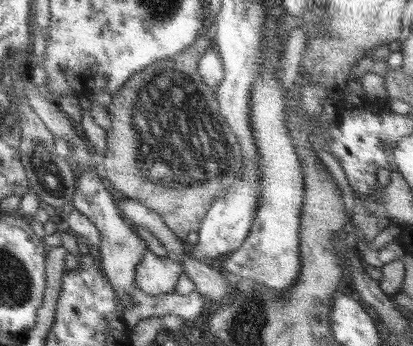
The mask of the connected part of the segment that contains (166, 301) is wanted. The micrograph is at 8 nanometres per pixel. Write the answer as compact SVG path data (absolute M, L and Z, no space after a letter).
M134 284L132 293L130 293L130 303L128 303L126 310L123 311L123 318L132 330L140 320L154 318L154 316L159 319L161 316L180 316L180 318L184 318L185 320L194 319L196 316L202 314L205 305L204 299L196 291L186 296L174 292L164 293L162 295L148 295Z

